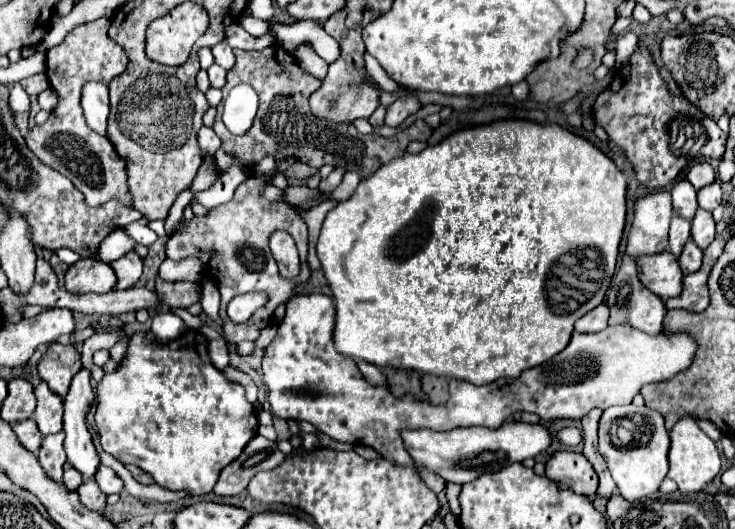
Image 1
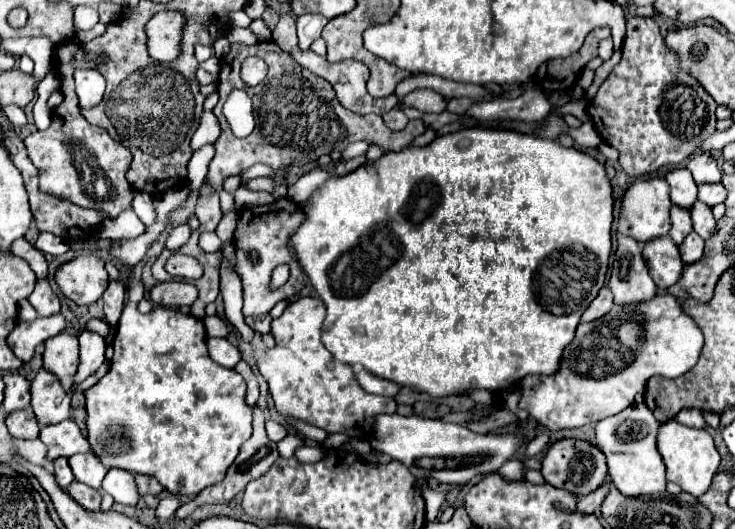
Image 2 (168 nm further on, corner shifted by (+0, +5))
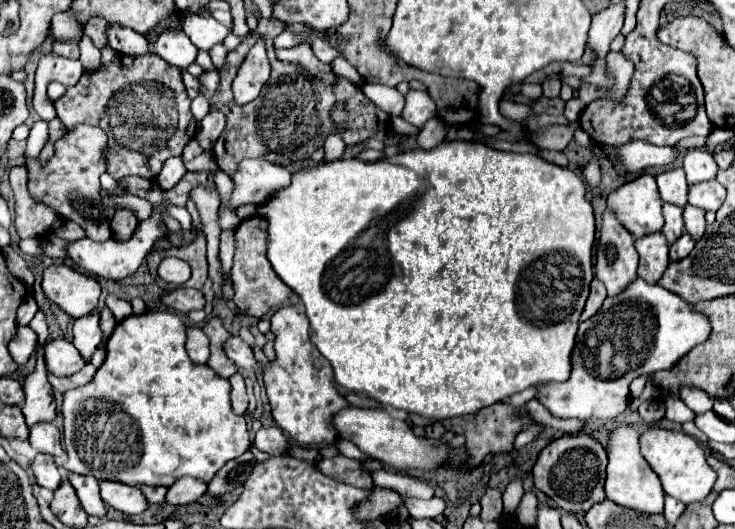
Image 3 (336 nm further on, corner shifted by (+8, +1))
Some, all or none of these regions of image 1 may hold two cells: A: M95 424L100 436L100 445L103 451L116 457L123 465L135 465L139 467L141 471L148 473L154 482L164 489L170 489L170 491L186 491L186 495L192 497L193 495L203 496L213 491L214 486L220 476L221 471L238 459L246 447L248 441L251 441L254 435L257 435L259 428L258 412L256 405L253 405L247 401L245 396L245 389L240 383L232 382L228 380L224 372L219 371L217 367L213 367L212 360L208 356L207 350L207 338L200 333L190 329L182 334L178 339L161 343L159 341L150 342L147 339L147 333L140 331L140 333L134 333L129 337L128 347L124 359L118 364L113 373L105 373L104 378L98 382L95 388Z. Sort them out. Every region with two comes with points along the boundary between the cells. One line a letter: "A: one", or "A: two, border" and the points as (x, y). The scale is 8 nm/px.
A: one

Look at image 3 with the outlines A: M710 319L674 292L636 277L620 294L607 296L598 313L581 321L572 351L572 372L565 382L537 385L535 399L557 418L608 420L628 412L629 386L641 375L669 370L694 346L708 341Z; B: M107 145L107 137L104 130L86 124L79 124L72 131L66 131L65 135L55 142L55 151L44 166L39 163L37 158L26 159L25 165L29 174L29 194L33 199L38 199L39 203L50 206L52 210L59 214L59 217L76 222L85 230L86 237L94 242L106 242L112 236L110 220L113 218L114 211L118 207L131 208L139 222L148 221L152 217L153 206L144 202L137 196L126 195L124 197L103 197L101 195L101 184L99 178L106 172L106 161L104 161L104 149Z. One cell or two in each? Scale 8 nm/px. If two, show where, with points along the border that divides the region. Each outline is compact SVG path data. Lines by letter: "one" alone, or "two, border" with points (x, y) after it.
A: one
B: one

